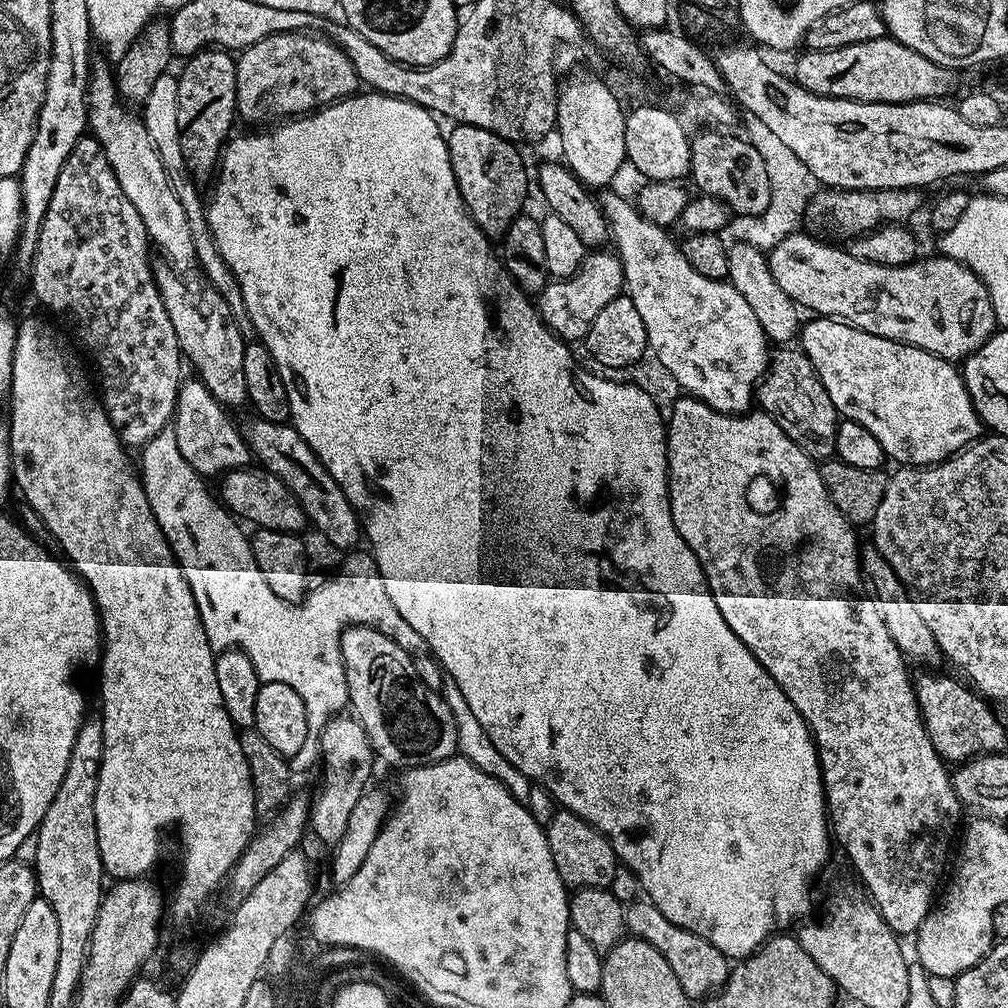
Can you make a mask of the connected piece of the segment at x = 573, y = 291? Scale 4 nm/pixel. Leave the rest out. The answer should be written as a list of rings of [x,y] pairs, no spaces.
[[[592,250],[580,263],[580,271],[572,276],[553,279],[538,294],[538,311],[542,322],[554,335],[565,342],[583,341],[594,318],[598,318],[606,302],[614,302],[625,291],[624,267],[615,251]]]

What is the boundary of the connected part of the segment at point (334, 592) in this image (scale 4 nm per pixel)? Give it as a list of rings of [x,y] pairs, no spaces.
[[[169,426],[163,428],[158,434],[154,434],[154,438],[150,438],[150,442],[144,445],[142,451],[139,453],[140,464],[138,460],[138,475],[144,486],[144,493],[150,502],[150,510],[154,514],[154,518],[158,522],[158,526],[162,530],[162,534],[168,539],[169,544],[172,545],[172,555],[175,556],[177,564],[184,571],[186,582],[190,586],[190,590],[194,594],[194,602],[198,606],[198,614],[202,626],[206,630],[206,638],[210,642],[213,650],[223,650],[226,648],[238,648],[241,652],[245,652],[250,658],[250,662],[254,662],[254,670],[258,674],[258,678],[265,684],[270,682],[282,682],[286,686],[290,686],[290,690],[296,691],[298,698],[302,698],[302,706],[306,706],[306,726],[308,733],[306,734],[306,742],[302,742],[302,746],[298,750],[298,754],[287,757],[288,769],[292,771],[293,777],[300,778],[304,776],[312,767],[317,767],[318,761],[321,759],[320,754],[320,735],[322,730],[326,728],[329,721],[336,715],[343,713],[349,707],[348,702],[348,687],[346,686],[346,670],[342,666],[342,650],[340,649],[340,639],[347,628],[353,627],[357,624],[378,630],[382,634],[389,636],[395,644],[402,646],[402,650],[406,650],[409,656],[416,658],[425,651],[426,645],[422,634],[418,634],[414,630],[414,626],[410,626],[410,622],[406,622],[406,618],[402,618],[402,614],[398,614],[398,606],[394,606],[394,602],[390,602],[390,594],[386,594],[386,586],[384,580],[380,577],[380,571],[376,565],[376,559],[372,557],[371,551],[352,550],[347,553],[348,556],[344,560],[344,565],[340,568],[340,573],[337,576],[329,575],[327,580],[322,582],[322,586],[318,589],[309,591],[308,595],[298,604],[291,604],[290,602],[282,602],[282,598],[278,598],[278,594],[274,594],[274,590],[270,590],[270,586],[266,586],[266,578],[262,578],[262,570],[258,570],[258,562],[254,562],[254,554],[252,553],[252,541],[239,528],[237,517],[233,516],[215,495],[208,493],[205,477],[200,473],[195,472],[190,466],[190,462],[186,462],[186,458],[182,458],[182,450],[178,450],[178,438],[176,437],[175,427]]]

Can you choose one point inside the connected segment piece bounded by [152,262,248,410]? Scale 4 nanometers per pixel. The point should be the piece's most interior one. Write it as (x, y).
(208, 337)

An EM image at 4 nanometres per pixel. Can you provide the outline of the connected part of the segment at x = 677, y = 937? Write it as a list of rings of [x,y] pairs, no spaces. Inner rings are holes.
[[[640,898],[627,905],[624,910],[624,926],[629,937],[650,942],[650,946],[654,946],[658,954],[670,962],[670,970],[674,970],[678,986],[682,986],[688,996],[707,998],[727,982],[730,957],[718,950],[718,946],[706,942],[706,938],[682,926],[674,926],[674,922],[670,922],[670,918],[666,918],[666,914],[662,914],[662,910],[658,910],[658,906],[654,906],[651,900]]]

